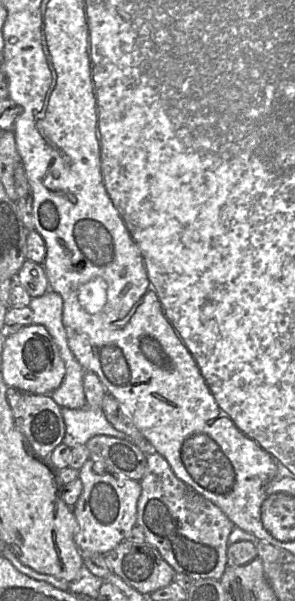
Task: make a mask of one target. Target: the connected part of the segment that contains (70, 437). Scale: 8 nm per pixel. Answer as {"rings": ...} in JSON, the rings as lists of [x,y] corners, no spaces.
{"rings":[[[88,405],[81,409],[61,408],[65,423],[63,443],[74,448],[84,445],[96,435],[107,435],[120,439],[126,434],[115,429],[106,419],[102,407],[92,408]]]}

